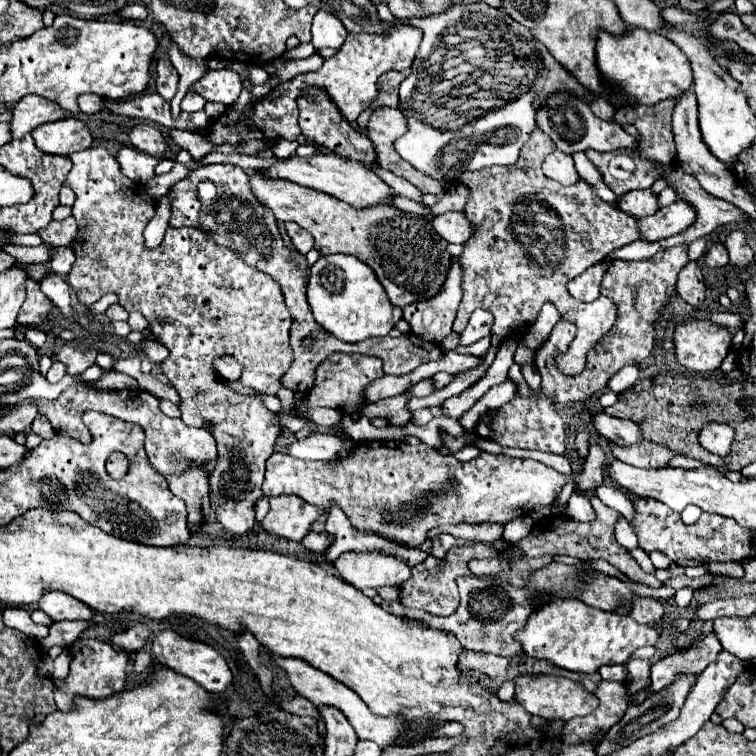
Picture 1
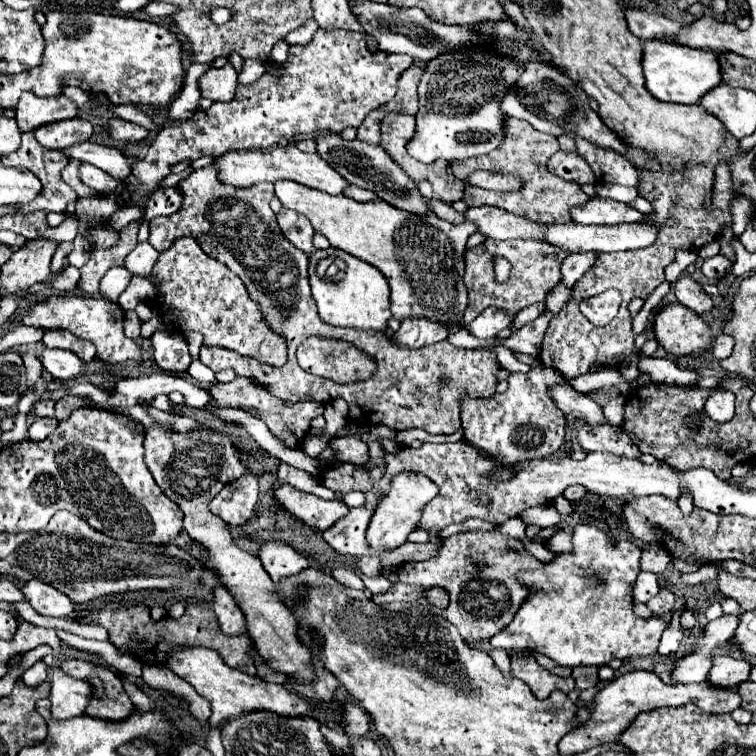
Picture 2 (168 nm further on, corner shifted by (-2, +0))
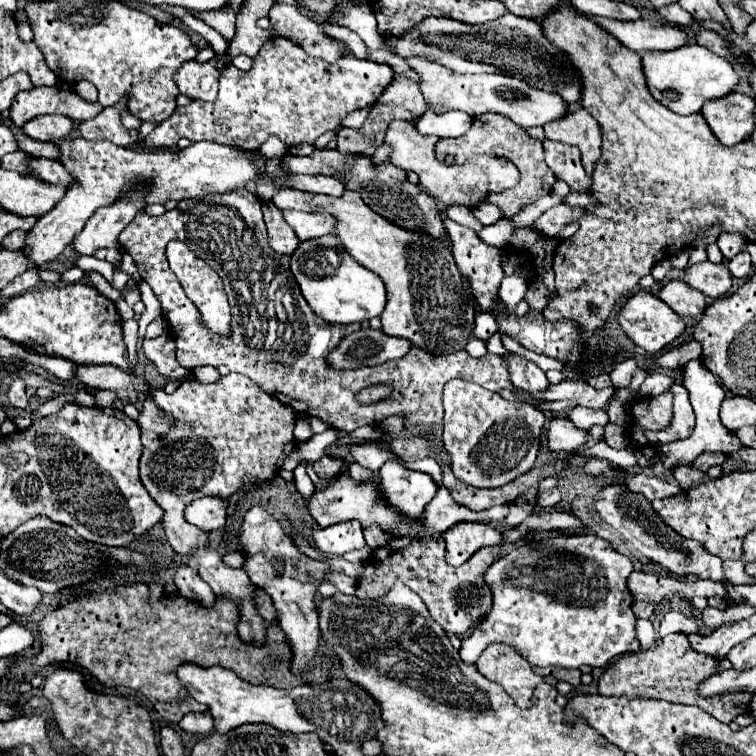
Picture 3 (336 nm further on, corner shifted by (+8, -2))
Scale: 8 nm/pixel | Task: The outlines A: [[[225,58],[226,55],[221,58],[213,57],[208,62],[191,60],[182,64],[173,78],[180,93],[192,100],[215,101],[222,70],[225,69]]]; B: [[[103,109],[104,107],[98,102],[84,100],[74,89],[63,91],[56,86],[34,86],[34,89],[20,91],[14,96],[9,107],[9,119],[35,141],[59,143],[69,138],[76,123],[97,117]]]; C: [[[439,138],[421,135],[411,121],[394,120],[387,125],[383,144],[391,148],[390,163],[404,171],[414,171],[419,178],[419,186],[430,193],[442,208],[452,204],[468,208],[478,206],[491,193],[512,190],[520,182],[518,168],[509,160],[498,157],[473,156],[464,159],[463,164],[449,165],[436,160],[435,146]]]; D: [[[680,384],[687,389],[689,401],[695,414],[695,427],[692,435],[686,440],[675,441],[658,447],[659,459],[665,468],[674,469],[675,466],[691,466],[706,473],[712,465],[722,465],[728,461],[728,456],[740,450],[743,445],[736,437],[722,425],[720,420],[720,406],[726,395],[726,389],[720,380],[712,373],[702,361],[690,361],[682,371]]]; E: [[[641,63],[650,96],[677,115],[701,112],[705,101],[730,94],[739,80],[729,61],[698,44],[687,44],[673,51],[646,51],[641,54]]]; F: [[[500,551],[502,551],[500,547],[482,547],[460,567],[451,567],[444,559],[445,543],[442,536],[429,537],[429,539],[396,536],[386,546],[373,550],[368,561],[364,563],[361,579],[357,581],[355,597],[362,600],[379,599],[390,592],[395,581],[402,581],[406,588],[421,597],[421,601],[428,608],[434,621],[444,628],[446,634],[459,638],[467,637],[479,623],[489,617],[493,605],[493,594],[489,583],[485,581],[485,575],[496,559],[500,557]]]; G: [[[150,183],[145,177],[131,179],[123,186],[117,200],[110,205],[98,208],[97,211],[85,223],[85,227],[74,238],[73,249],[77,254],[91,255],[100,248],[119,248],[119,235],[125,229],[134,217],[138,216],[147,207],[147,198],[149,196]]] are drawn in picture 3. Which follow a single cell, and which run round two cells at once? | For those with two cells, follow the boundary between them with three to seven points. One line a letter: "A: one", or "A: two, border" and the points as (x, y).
A: one
B: two, border (75, 123), (68, 116), (46, 114), (35, 116), (20, 127)
C: one
D: two, border (727, 457), (722, 452), (710, 450), (702, 452), (690, 465)
E: one
F: one
G: one

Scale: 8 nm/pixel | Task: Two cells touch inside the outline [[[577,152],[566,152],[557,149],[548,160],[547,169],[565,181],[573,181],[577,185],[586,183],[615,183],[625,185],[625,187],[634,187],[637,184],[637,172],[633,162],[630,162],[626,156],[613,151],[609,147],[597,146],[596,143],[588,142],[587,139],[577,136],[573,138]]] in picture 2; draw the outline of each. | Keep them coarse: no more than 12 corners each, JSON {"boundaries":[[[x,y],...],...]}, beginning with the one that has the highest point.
{"boundaries":[[[573,138],[597,182],[636,186],[635,165],[612,148]],[[557,149],[547,169],[580,186],[597,184],[591,167],[577,152]]]}

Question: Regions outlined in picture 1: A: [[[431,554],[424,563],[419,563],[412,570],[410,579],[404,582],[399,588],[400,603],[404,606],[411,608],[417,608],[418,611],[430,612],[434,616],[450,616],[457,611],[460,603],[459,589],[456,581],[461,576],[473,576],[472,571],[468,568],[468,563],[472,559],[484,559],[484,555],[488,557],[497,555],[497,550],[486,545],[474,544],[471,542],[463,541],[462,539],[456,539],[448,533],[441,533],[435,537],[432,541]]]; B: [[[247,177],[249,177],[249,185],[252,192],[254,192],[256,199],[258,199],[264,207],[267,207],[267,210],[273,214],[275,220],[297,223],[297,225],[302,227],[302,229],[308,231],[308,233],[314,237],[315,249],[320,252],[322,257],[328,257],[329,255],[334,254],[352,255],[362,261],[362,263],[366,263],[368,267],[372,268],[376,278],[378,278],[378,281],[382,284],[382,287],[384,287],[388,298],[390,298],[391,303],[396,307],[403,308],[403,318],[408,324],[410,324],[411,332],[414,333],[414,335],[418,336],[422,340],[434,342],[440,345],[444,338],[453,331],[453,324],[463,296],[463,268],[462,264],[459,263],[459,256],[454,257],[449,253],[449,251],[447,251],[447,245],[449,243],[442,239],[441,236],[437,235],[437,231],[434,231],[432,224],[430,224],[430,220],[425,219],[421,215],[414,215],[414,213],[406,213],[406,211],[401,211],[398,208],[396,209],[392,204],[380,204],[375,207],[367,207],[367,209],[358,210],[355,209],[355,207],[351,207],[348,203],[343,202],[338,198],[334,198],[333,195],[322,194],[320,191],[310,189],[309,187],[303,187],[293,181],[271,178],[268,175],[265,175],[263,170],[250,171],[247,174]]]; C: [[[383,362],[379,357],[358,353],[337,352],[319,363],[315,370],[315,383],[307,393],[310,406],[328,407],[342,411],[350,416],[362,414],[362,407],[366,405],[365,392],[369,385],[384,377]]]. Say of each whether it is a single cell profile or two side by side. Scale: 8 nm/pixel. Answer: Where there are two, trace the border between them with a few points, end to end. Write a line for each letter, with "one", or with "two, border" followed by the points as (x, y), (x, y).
A: two, border (475, 545), (455, 545), (441, 558), (431, 555)
B: two, border (453, 256), (450, 259), (450, 264), (440, 289), (432, 297), (417, 300), (402, 307)
C: one

